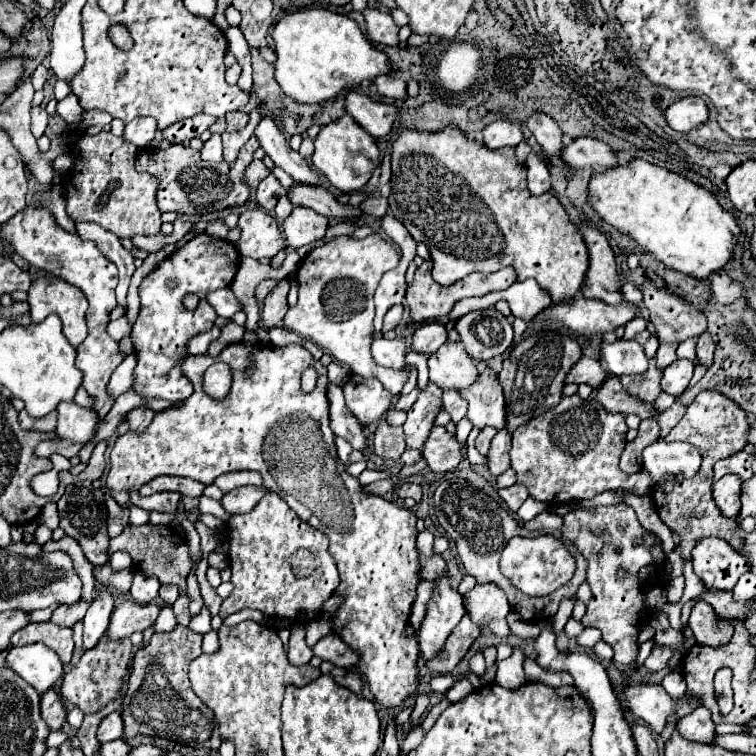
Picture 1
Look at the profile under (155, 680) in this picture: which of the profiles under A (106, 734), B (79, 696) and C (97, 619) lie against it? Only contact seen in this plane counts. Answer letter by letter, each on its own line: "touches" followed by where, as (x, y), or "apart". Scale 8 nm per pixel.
A: touches (123, 723)
B: touches (127, 676)
C: apart

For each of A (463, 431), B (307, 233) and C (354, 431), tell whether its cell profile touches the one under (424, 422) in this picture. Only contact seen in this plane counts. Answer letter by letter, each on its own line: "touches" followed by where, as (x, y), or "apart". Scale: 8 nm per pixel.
A: apart
B: apart
C: apart

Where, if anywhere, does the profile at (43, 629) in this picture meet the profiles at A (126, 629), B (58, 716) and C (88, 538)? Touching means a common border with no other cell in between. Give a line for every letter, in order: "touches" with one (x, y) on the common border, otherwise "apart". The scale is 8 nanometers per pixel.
A: apart
B: apart
C: apart

